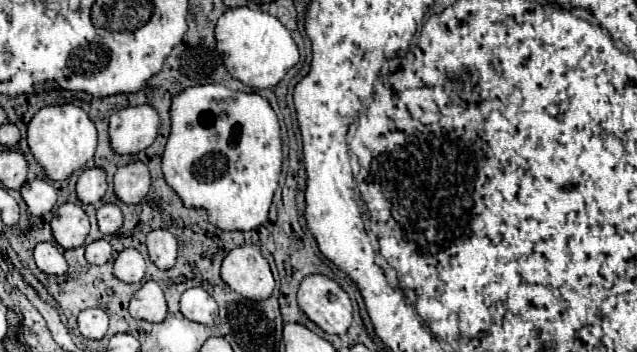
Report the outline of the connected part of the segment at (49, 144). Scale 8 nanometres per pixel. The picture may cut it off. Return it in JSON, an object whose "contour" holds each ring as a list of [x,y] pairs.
{"contour":[[[75,104],[45,106],[41,108],[27,126],[27,144],[35,162],[43,168],[51,180],[67,180],[73,172],[81,170],[95,154],[97,130],[91,118]]]}

